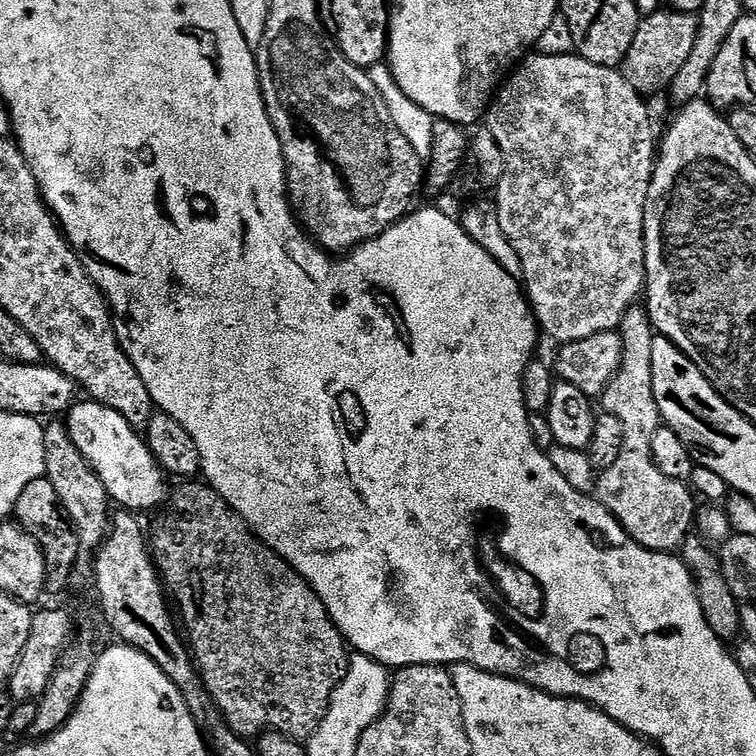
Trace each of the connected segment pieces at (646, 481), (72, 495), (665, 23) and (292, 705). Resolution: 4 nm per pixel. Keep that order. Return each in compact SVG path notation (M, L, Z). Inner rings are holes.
M633 306L622 318L619 329L622 338L622 362L614 374L614 378L606 386L606 390L598 398L605 413L618 418L622 424L622 452L615 459L614 464L599 473L594 485L594 495L610 514L620 522L620 525L644 548L655 552L675 553L681 547L684 539L693 531L697 501L694 492L685 481L666 478L658 466L654 466L654 454L650 450L650 442L654 442L654 434L662 426L658 402L654 402L654 338L658 335L652 326L652 319L648 316L648 309L644 306Z
M48 422L44 424L46 470L45 477L54 486L62 502L64 512L69 518L73 532L80 543L80 553L76 556L75 575L91 577L94 572L94 557L100 551L110 531L110 497L102 478L92 468L90 462L74 446L67 423ZM60 423L60 424L56 424Z
M661 10L647 13L640 21L634 42L630 42L630 50L622 65L626 82L630 82L630 86L634 86L634 90L641 94L656 92L659 88L667 89L674 74L678 74L686 58L690 58L699 25L700 17L694 12Z
M184 482L181 484L184 485L173 496L171 493L170 499L163 505L162 511L159 513L161 516L156 520L156 529L153 532L151 529L150 551L156 570L160 573L161 581L166 585L174 604L174 599L176 599L176 604L180 607L180 616L184 619L182 628L186 633L186 640L190 645L194 663L200 669L200 677L204 679L204 685L208 687L212 700L219 706L230 730L234 730L239 736L256 738L271 730L280 732L284 736L290 736L293 740L307 741L313 730L322 722L328 709L328 699L332 697L332 691L339 686L344 675L348 673L349 645L336 628L336 623L330 618L322 598L318 598L318 594L314 594L312 587L273 548L268 547L252 531L251 526L215 490L209 488L204 482Z

